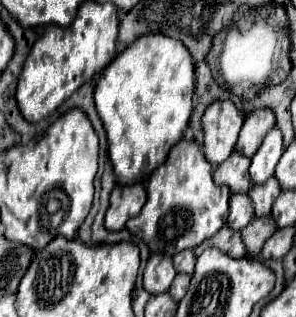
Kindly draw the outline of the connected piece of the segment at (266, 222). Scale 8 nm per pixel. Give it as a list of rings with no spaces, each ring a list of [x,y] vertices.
[[[255,217],[245,229],[241,229],[241,237],[247,249],[247,257],[255,257],[261,253],[265,241],[277,231],[277,225],[273,223],[273,217]]]

